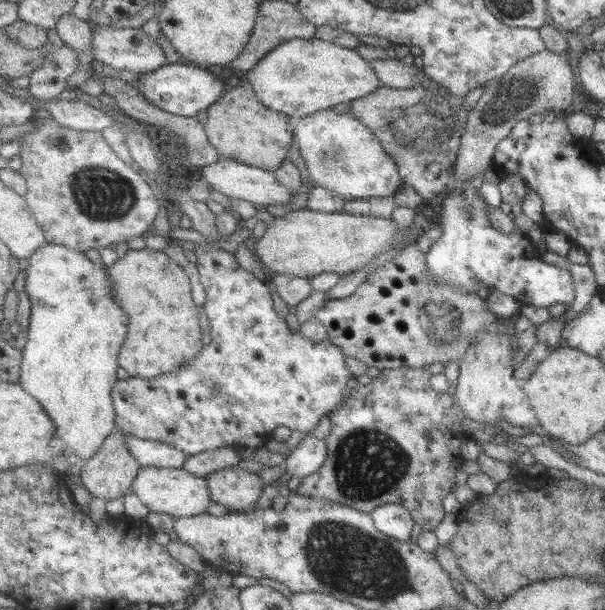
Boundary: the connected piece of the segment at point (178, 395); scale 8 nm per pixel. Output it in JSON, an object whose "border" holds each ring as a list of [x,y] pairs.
{"border":[[[212,240],[200,243],[198,247],[194,250],[197,256],[196,266],[200,272],[200,279],[204,284],[208,296],[203,308],[205,310],[204,314],[210,321],[211,329],[209,330],[209,334],[212,337],[212,341],[203,348],[195,360],[191,360],[191,362],[179,367],[176,371],[168,372],[152,379],[130,376],[128,379],[118,380],[115,383],[113,395],[114,407],[116,408],[116,422],[118,423],[119,429],[145,440],[156,440],[170,444],[186,452],[189,456],[225,447],[239,449],[245,447],[258,448],[273,438],[272,434],[275,432],[275,428],[279,428],[279,426],[286,426],[292,432],[301,431],[310,433],[312,430],[315,430],[319,426],[319,420],[323,416],[329,417],[333,411],[341,407],[343,403],[346,403],[346,396],[349,392],[347,382],[351,380],[351,369],[346,363],[346,353],[338,345],[333,344],[329,338],[323,342],[318,342],[309,340],[302,334],[300,329],[291,332],[289,324],[273,308],[273,294],[271,294],[271,288],[267,286],[266,280],[259,280],[255,274],[251,274],[245,268],[241,268],[241,264],[237,262],[233,251],[228,252],[219,248],[216,243],[212,244]]]}

